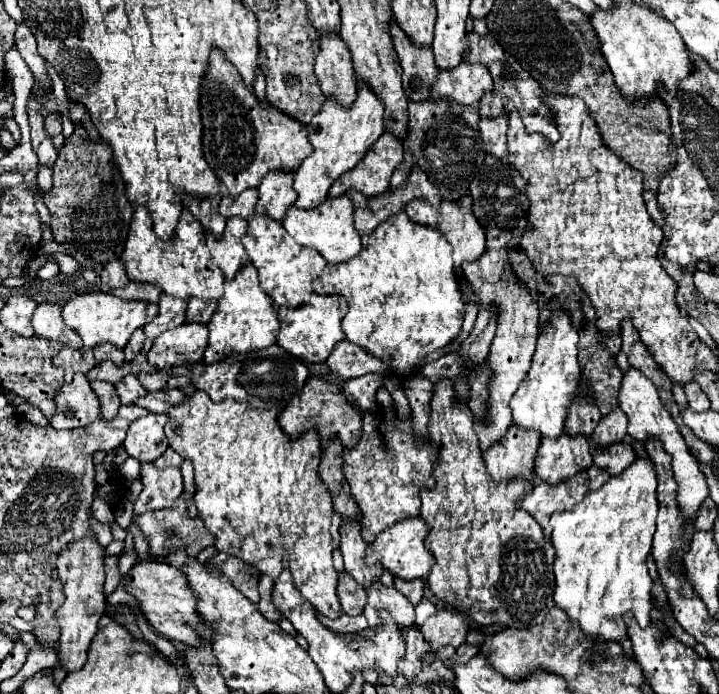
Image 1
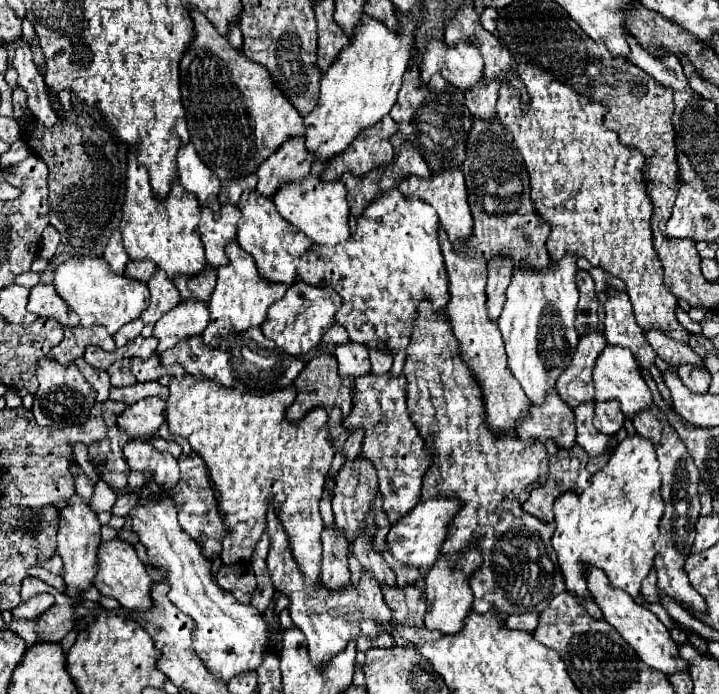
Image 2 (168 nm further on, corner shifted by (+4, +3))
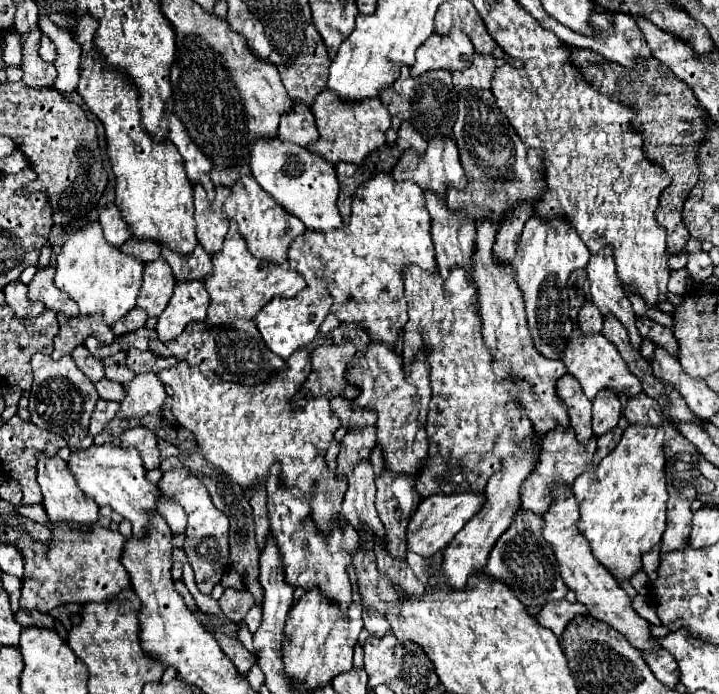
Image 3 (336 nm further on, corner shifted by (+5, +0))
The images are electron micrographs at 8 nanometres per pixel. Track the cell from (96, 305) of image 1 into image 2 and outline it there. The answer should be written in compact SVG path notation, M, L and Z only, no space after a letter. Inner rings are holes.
M72 254L56 268L54 286L62 300L80 316L82 326L100 324L108 328L108 334L116 334L124 324L140 318L150 300L146 284L138 280L126 280L124 274L112 272L102 256Z

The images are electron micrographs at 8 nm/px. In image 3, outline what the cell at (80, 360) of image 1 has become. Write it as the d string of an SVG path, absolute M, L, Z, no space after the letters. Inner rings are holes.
M57 315L59 321L59 333L55 337L55 351L53 351L53 359L61 359L63 355L71 355L75 347L83 345L87 337L91 337L91 319L89 317L73 317L69 319L67 315Z

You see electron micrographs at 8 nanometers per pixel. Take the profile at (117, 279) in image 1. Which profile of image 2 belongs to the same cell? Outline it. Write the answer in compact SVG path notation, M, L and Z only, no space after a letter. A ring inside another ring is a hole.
M114 230L110 234L110 240L108 240L108 246L104 250L104 258L106 262L110 264L110 268L116 272L116 274L122 274L124 268L126 268L126 262L128 262L128 256L126 256L126 250L122 246L122 236L118 230Z

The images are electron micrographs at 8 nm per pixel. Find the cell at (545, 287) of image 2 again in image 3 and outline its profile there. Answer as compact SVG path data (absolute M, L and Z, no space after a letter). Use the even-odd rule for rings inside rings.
M537 215L527 219L511 269L513 279L519 285L525 299L527 327L531 331L533 343L537 351L547 359L563 357L569 335L573 333L573 321L569 319L567 279L573 269L585 267L587 263L589 263L589 251L575 231L569 231L569 227L557 223L557 219L545 221Z

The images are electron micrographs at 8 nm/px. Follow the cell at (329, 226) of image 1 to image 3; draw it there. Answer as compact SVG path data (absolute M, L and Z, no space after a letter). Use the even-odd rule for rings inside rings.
M257 139L253 145L251 171L257 183L291 215L301 219L311 231L333 231L343 225L337 209L339 181L335 169L323 159L317 159L309 149L293 143L281 143L279 139Z

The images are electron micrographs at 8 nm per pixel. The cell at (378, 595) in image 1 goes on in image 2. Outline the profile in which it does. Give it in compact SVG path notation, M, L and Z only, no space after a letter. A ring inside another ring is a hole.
M354 540L354 548L350 548L350 552L348 552L348 562L350 562L350 574L352 574L354 586L358 584L360 576L366 568L374 572L376 580L380 580L388 586L396 586L394 572L390 570L390 566L382 558L382 554L374 550L372 540Z

